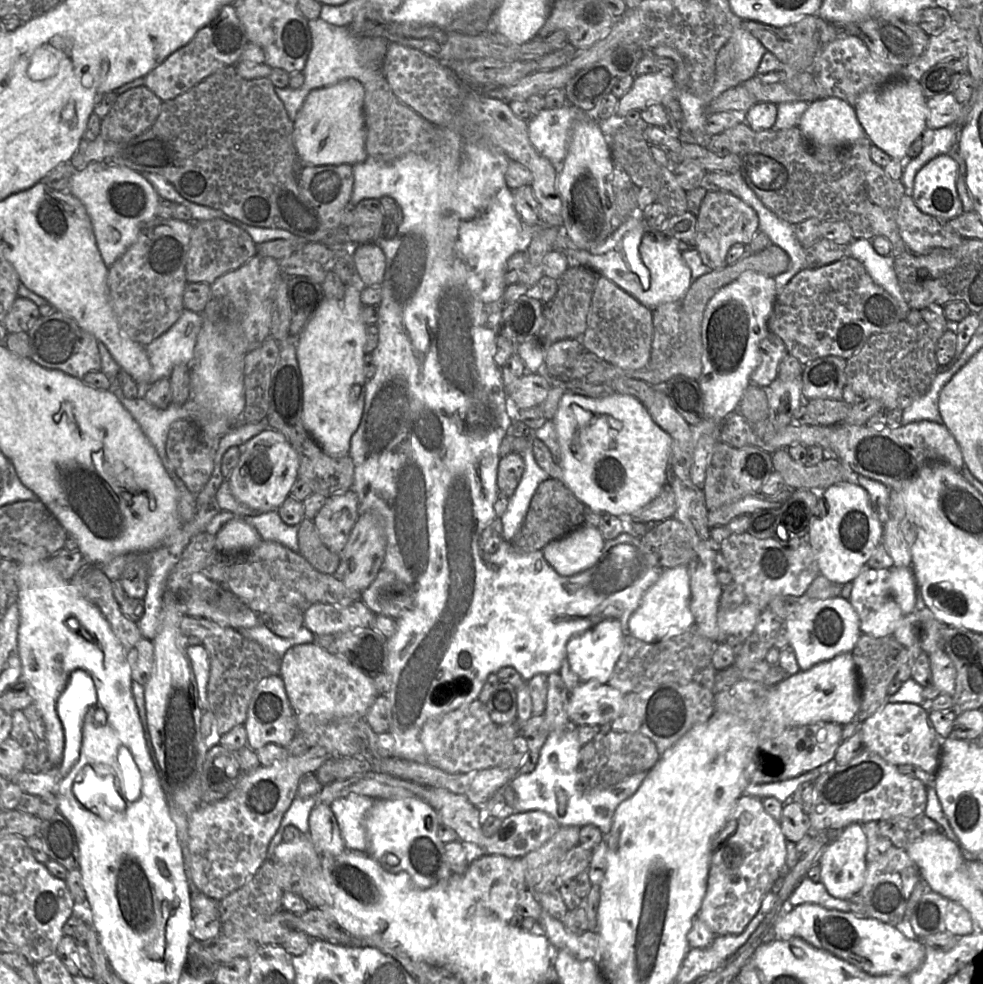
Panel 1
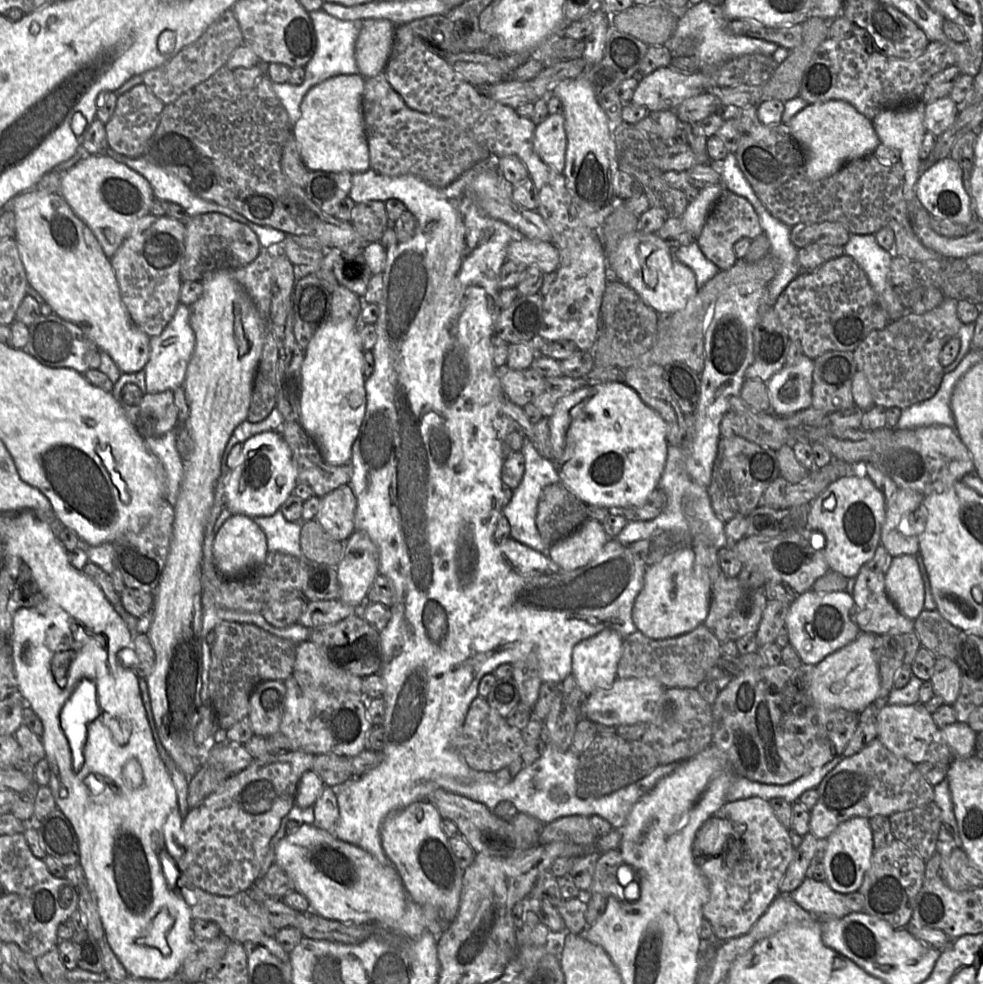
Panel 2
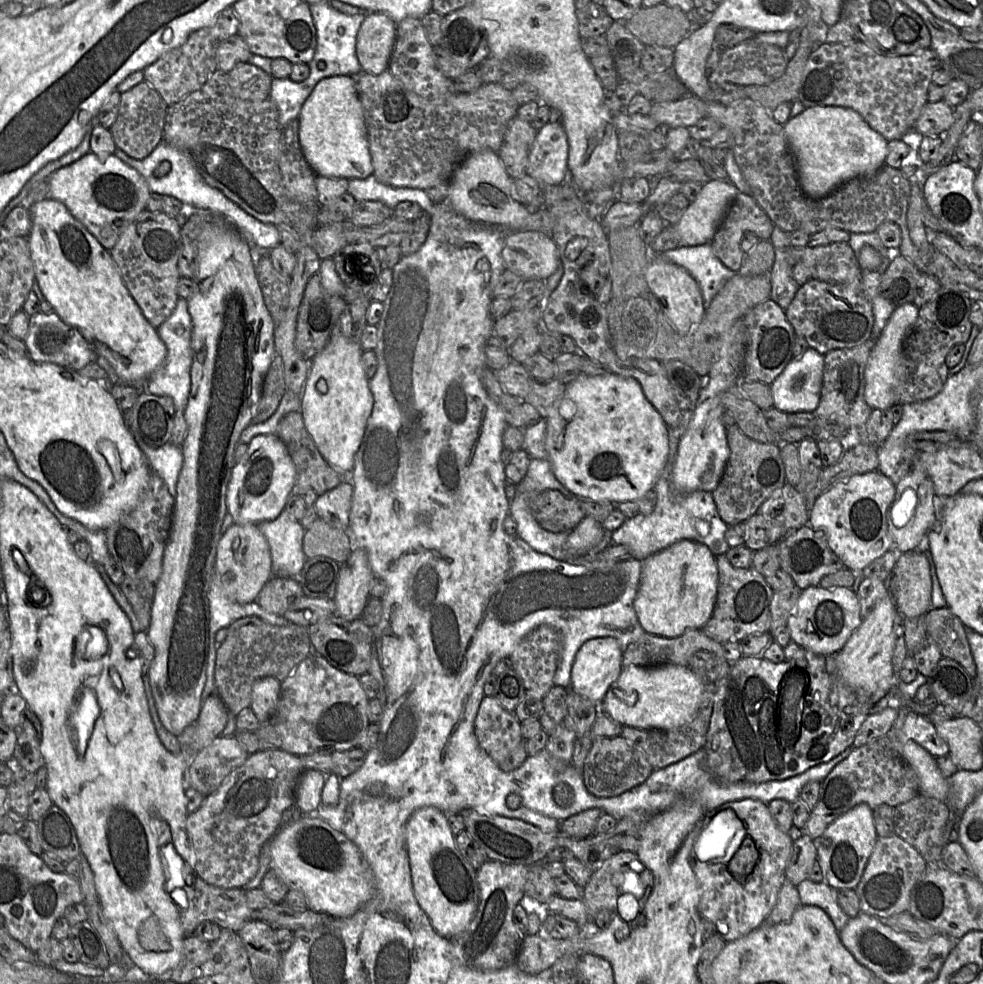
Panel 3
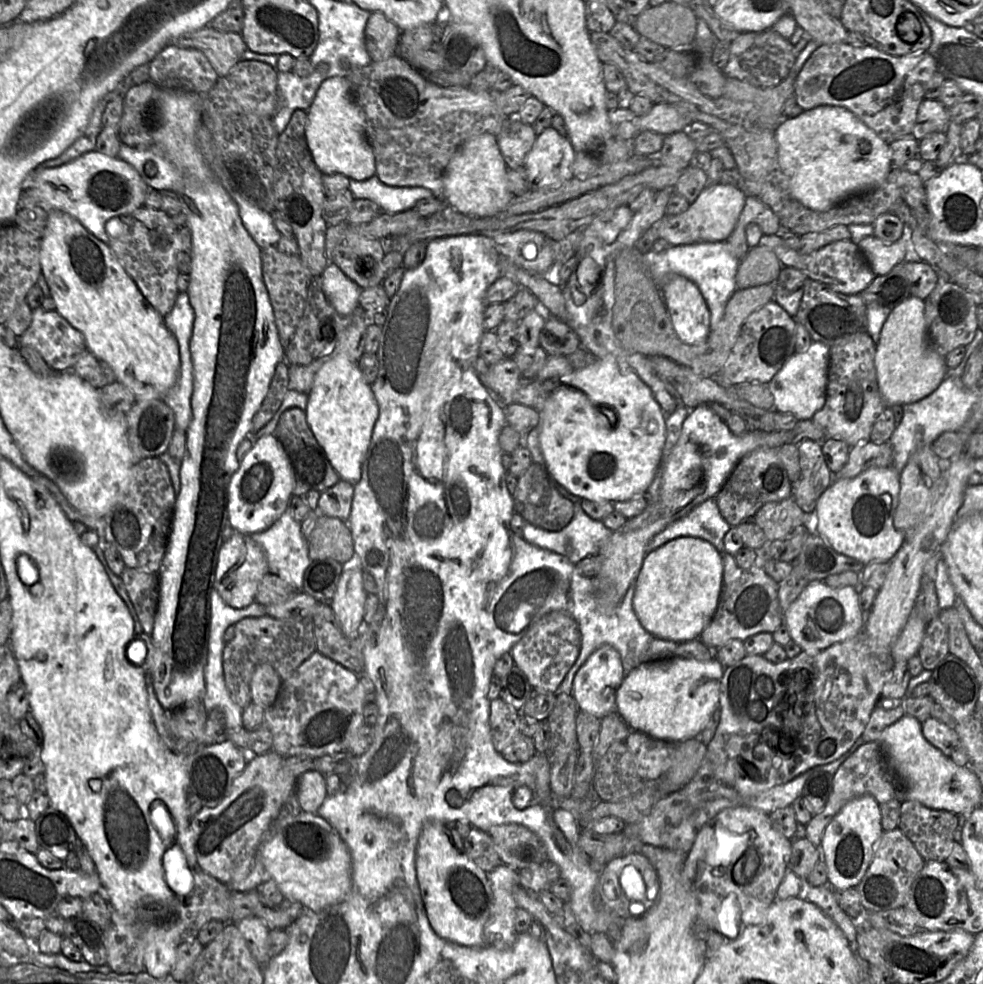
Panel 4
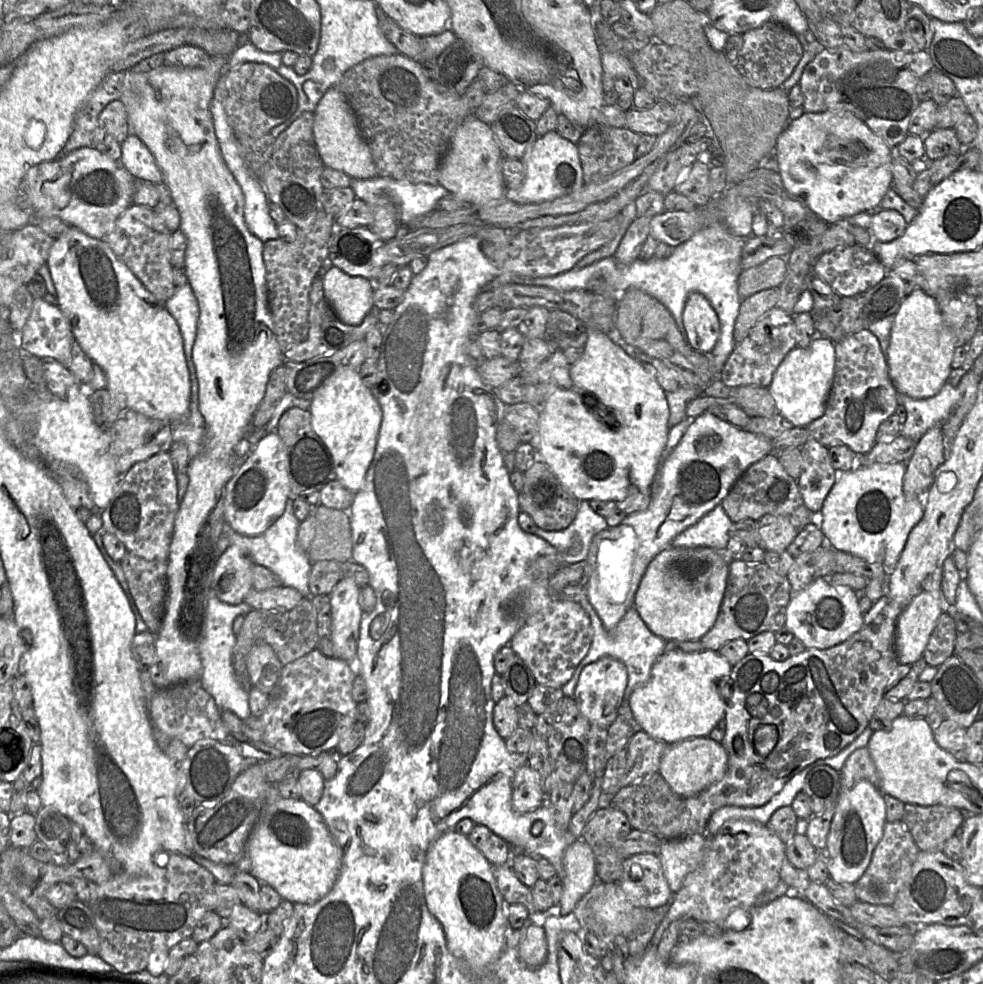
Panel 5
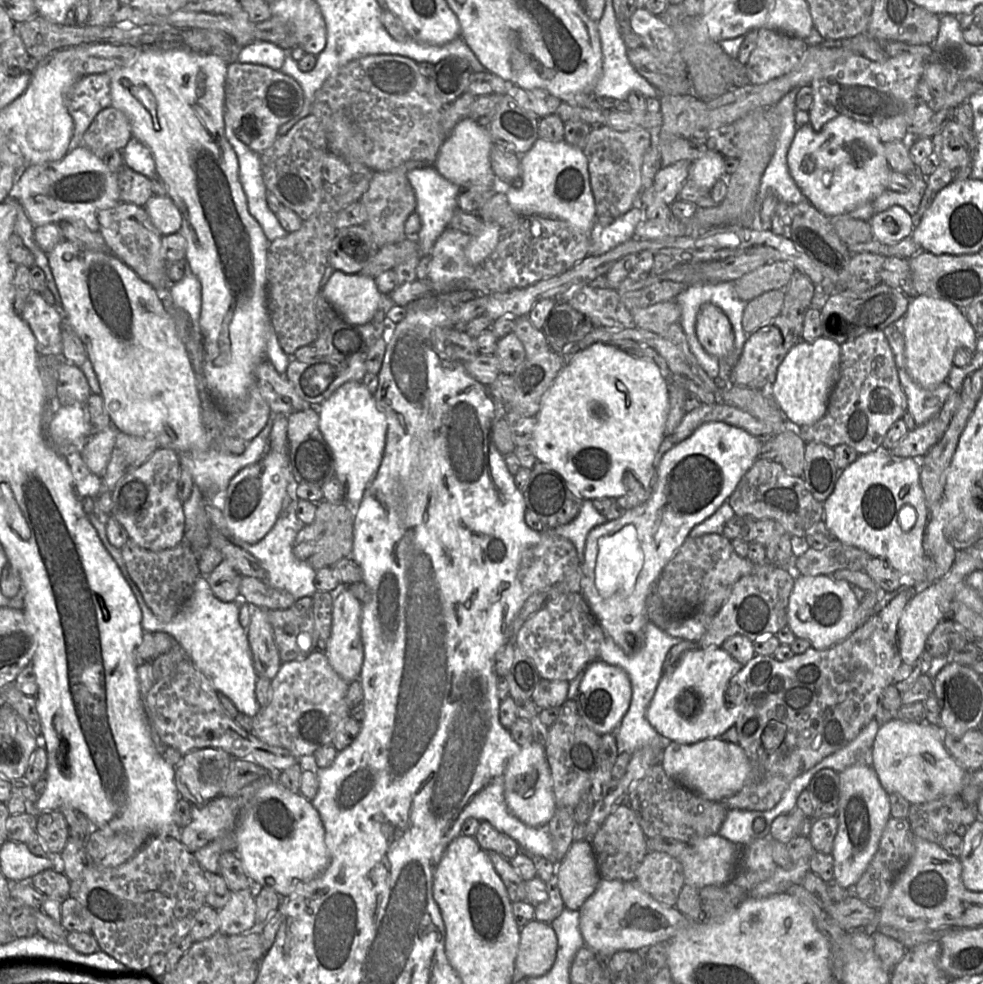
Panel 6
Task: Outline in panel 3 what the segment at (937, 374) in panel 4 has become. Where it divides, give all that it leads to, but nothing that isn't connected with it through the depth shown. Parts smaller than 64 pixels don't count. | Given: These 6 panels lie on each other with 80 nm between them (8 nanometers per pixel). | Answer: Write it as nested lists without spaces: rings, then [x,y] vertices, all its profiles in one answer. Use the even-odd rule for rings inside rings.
[[[913,302],[897,306],[890,316],[880,336],[875,340],[865,368],[866,403],[873,409],[890,409],[899,404],[900,396],[905,391],[905,363],[902,348],[905,338],[915,324],[920,308]]]

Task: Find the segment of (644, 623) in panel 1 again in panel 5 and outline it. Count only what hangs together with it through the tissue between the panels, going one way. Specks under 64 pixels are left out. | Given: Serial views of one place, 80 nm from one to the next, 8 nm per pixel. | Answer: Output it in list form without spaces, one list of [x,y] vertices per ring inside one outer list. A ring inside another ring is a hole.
[[[670,546],[650,562],[635,594],[634,607],[655,635],[665,641],[701,640],[713,627],[723,602],[729,575],[729,565],[721,552],[711,547]],[[684,558],[704,564],[705,568],[689,575],[678,566]]]

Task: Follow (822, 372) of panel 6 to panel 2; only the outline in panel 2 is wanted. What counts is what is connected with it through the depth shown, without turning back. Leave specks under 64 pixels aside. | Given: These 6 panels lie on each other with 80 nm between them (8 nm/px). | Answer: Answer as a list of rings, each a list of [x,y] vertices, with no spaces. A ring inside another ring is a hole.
[[[802,355],[793,366],[784,366],[766,383],[772,414],[785,417],[812,406],[814,360]]]

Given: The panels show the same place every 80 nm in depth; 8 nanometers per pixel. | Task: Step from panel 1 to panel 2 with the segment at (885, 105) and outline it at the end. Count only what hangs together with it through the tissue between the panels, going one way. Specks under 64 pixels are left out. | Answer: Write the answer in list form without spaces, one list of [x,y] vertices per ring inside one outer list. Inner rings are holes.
[[[920,100],[902,107],[885,109],[871,120],[881,144],[895,148],[900,153],[900,163],[902,163],[905,169],[904,196],[908,203],[915,200],[915,189],[921,174],[922,160],[919,156],[919,150],[924,134],[927,132],[924,120],[925,105]]]

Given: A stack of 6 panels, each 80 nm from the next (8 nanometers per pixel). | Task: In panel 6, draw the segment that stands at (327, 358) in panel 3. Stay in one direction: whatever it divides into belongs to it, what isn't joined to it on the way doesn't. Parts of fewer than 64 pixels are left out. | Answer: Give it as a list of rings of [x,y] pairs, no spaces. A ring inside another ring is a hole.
[[[362,382],[341,385],[320,406],[312,405],[319,414],[319,429],[334,455],[335,477],[345,488],[344,503],[356,512],[365,490],[374,479],[383,459],[387,419],[375,397]]]

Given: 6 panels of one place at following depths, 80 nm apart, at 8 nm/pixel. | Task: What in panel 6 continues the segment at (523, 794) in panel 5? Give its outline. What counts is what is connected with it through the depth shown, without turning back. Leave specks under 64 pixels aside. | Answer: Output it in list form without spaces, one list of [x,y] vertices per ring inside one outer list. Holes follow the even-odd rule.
[[[532,741],[508,762],[504,776],[504,796],[510,812],[531,827],[546,826],[557,809],[553,780],[546,757],[546,750]]]

